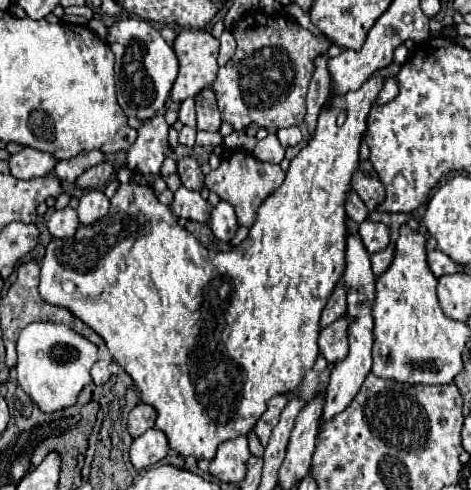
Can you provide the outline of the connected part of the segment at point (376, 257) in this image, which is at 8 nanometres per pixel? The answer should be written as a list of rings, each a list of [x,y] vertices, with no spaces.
[[[394,239],[390,241],[390,245],[388,245],[384,251],[378,251],[378,253],[370,255],[372,271],[374,271],[374,275],[376,275],[376,277],[378,277],[378,275],[382,275],[382,273],[388,269],[388,265],[392,263],[392,257],[394,257]]]

